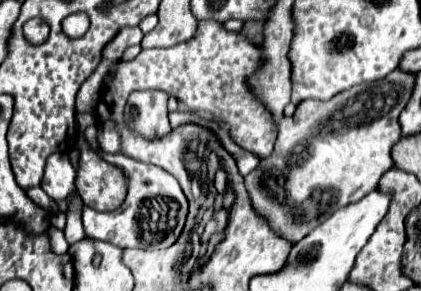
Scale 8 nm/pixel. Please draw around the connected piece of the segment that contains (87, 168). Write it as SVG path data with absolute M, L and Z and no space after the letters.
M83 136L77 138L75 148L79 152L75 190L81 200L99 212L119 208L127 196L125 172L105 162L99 152L87 144Z

